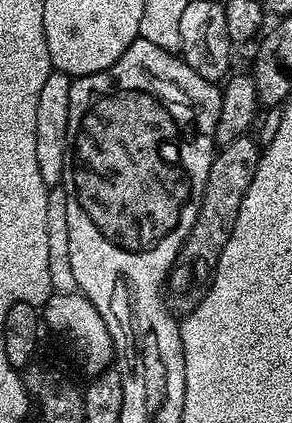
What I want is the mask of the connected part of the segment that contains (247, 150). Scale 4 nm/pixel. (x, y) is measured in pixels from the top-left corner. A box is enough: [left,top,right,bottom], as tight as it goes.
[166,135,261,314]

